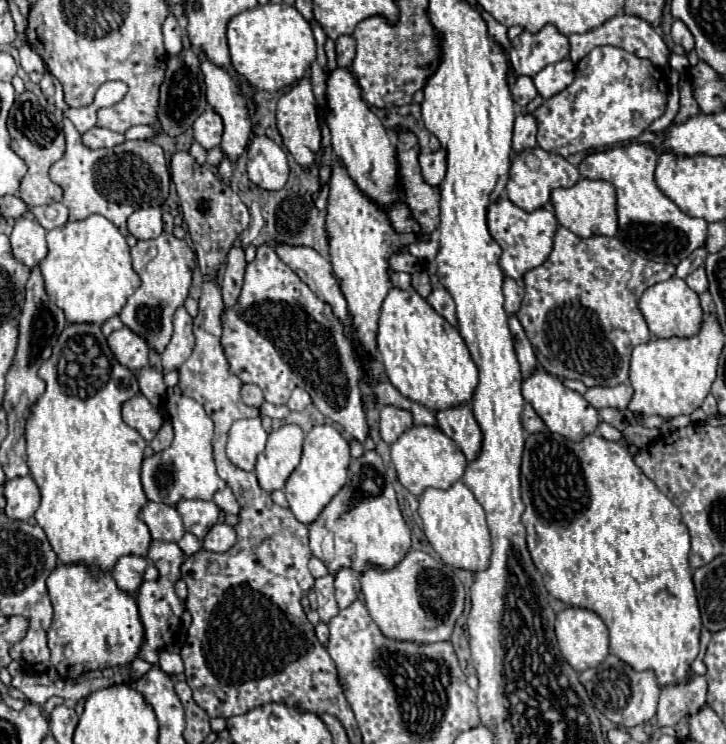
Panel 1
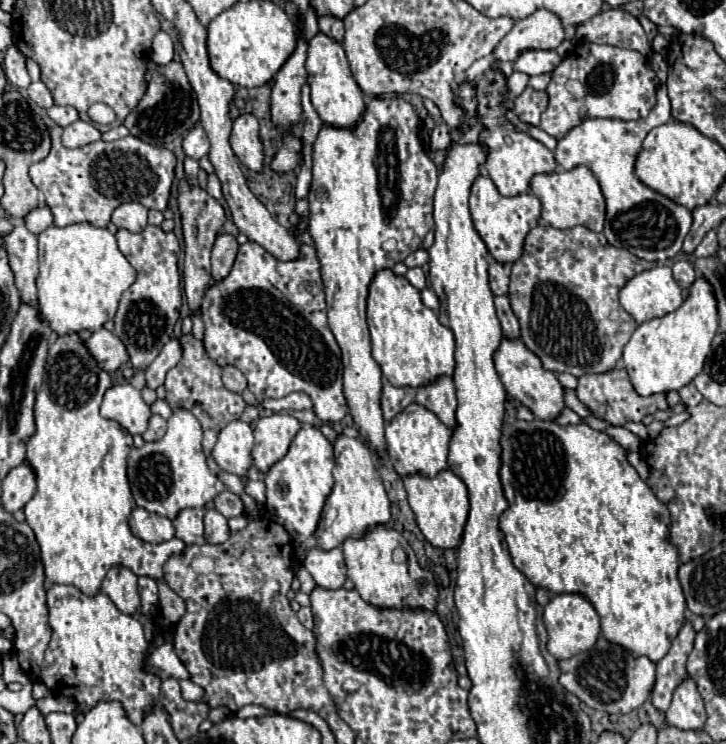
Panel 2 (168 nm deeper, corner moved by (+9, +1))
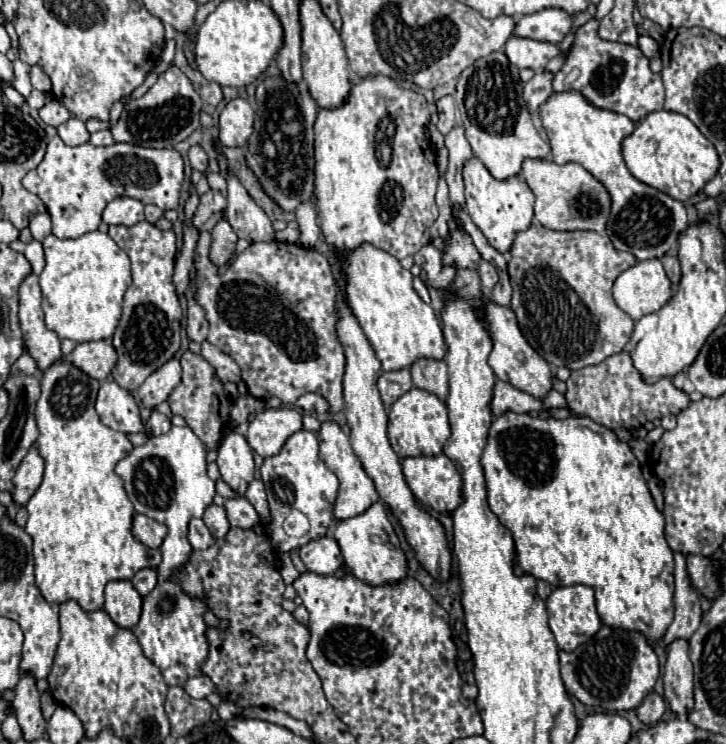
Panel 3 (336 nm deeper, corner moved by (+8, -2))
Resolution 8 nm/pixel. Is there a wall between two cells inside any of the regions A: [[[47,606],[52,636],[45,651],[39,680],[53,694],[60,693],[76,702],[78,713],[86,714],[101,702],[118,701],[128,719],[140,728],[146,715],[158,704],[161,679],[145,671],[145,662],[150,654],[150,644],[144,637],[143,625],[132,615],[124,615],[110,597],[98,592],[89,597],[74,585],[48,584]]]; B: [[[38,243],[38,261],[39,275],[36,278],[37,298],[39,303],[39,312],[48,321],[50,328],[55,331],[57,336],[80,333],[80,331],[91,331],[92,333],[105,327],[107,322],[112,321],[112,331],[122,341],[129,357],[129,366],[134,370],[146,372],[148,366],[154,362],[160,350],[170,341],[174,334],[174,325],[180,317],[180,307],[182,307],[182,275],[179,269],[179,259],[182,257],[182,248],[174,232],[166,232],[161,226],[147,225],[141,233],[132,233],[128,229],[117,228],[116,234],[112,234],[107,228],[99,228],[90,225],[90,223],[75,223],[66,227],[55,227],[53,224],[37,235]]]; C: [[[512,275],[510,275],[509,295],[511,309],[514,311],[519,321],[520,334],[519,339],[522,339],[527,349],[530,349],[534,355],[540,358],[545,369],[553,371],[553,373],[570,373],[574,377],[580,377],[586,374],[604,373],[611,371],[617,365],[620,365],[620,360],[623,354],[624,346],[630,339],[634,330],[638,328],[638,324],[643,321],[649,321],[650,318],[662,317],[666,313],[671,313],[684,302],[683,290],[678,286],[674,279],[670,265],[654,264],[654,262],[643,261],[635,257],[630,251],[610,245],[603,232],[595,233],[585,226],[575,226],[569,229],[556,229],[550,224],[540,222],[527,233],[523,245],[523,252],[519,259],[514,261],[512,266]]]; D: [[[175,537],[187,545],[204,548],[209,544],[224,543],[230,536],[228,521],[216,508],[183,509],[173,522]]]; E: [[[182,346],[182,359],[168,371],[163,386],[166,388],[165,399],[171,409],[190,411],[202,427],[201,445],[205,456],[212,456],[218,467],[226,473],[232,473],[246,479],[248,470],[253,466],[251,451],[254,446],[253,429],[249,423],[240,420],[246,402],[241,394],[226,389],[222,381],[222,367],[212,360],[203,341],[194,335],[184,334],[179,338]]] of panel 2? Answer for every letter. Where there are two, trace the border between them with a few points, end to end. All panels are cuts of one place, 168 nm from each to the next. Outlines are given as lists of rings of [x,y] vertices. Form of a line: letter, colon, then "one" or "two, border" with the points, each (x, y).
A: one
B: two, border (115, 235), (119, 251), (136, 273), (134, 280), (121, 295), (112, 320)
C: two, border (655, 264), (635, 273), (618, 290), (619, 304), (637, 324)
D: two, border (205, 509), (202, 523), (207, 544)
E: two, border (239, 420), (232, 420), (217, 435), (211, 454)

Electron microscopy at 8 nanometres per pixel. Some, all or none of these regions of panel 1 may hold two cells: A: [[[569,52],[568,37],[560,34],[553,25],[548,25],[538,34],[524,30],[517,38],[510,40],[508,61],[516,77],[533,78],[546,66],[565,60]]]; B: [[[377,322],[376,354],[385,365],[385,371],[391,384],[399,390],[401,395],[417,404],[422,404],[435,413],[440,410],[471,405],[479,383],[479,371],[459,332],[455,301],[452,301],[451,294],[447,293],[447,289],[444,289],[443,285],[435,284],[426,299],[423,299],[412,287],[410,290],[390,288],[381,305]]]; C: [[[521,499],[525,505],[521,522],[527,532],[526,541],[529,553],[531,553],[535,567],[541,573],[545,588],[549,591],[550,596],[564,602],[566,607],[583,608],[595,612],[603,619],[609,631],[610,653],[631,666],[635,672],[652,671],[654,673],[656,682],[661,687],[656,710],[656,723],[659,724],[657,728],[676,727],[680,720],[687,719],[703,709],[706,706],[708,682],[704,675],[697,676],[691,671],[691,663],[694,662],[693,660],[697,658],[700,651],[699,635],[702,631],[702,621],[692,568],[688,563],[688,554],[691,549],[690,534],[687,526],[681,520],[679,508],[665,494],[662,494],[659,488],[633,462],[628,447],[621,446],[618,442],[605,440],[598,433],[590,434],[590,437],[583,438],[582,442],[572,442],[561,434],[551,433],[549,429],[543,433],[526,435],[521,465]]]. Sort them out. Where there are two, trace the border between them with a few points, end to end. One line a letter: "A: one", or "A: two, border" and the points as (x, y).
A: one
B: two, border (426, 299), (440, 315), (457, 328)
C: two, border (693, 674), (686, 683), (664, 685), (661, 688)

